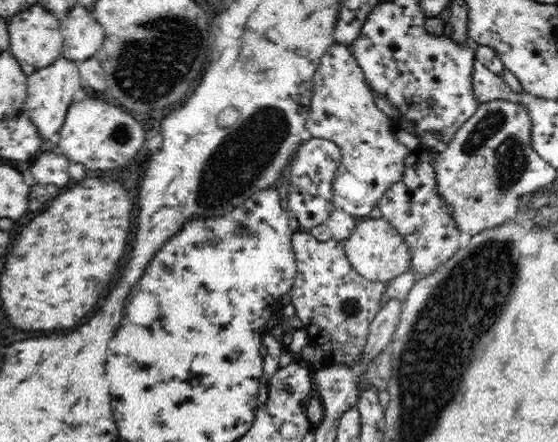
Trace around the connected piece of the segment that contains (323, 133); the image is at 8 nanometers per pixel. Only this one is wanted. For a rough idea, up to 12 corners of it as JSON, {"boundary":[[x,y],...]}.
{"boundary":[[351,48],[314,76],[306,129],[340,148],[334,205],[355,217],[411,152]]}

